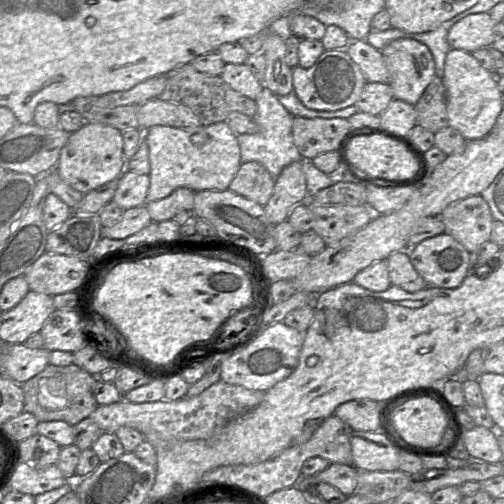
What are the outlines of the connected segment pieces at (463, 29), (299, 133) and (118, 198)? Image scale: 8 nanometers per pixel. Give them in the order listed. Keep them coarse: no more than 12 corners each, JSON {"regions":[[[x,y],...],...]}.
{"regions":[[[489,12],[470,14],[448,31],[452,49],[469,53],[497,38]],[[293,117],[302,158],[334,151],[350,127],[344,118]],[[125,170],[112,202],[123,210],[146,204],[149,175]]]}

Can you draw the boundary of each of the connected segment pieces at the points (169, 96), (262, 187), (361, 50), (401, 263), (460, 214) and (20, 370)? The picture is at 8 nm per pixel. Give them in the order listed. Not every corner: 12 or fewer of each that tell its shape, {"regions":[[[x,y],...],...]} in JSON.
{"regions":[[[191,63],[167,72],[159,99],[189,107],[201,125],[231,112],[253,117],[255,100]],[[257,161],[242,163],[228,189],[265,206],[275,180]],[[351,40],[345,49],[366,82],[388,84],[381,50],[366,40]],[[408,249],[386,261],[392,285],[407,292],[428,287]],[[482,195],[447,206],[439,216],[470,253],[491,238],[494,218]],[[2,347],[1,374],[23,384],[49,365],[49,351]]]}

